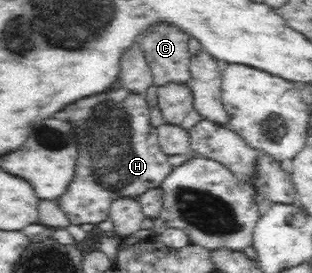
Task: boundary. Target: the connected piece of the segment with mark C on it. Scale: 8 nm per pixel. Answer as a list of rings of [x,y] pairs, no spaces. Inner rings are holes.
[[[154,27],[136,42],[143,50],[153,75],[153,84],[164,87],[168,83],[186,85],[191,79],[192,55],[188,49],[189,36],[176,27]]]

